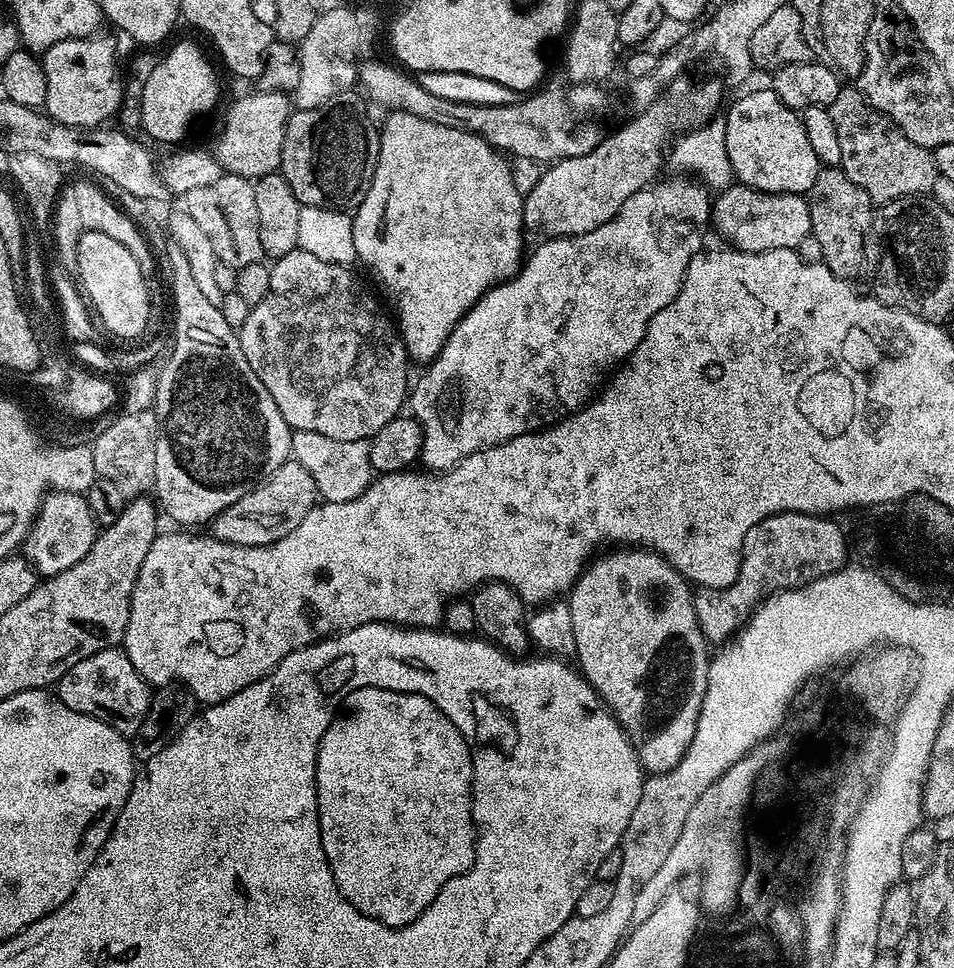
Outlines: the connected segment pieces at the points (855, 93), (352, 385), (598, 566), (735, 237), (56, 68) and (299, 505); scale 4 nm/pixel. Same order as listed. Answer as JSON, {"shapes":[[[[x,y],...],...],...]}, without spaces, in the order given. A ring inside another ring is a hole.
{"shapes":[[[[842,86],[838,98],[827,107],[830,118],[838,130],[838,146],[842,149],[839,167],[854,182],[862,186],[877,205],[907,196],[931,193],[938,184],[936,163],[931,151],[918,142],[910,142],[906,134],[886,114],[882,114],[854,86]]],[[[300,247],[290,250],[284,257],[278,257],[270,267],[270,290],[266,290],[266,298],[262,298],[262,302],[251,305],[248,310],[246,322],[242,322],[242,326],[238,330],[240,345],[242,346],[242,354],[246,354],[246,362],[250,362],[250,370],[254,370],[254,374],[258,374],[258,382],[262,382],[262,386],[266,386],[266,390],[270,390],[270,398],[274,398],[274,406],[278,406],[278,410],[282,410],[282,418],[286,418],[288,427],[298,432],[317,432],[318,434],[326,434],[326,438],[334,438],[338,442],[354,442],[355,440],[371,441],[374,434],[378,434],[378,430],[382,430],[382,426],[386,426],[386,422],[390,422],[396,416],[401,415],[403,406],[410,396],[410,379],[408,380],[408,364],[410,365],[410,357],[408,350],[404,346],[404,339],[400,337],[397,325],[390,319],[386,313],[380,309],[380,304],[364,289],[364,284],[358,277],[352,273],[353,269],[347,264],[335,264],[334,262],[322,262],[322,258],[316,257],[314,254],[306,254],[306,250]]],[[[620,546],[612,551],[616,552],[608,552],[605,556],[597,555],[580,573],[579,578],[567,593],[566,603],[570,610],[570,618],[574,621],[574,642],[576,643],[574,660],[584,679],[600,695],[605,708],[624,728],[624,732],[628,736],[629,742],[634,746],[645,773],[665,772],[682,760],[682,754],[686,754],[686,750],[690,746],[690,738],[694,736],[694,730],[698,724],[698,714],[702,710],[702,698],[706,694],[706,674],[708,673],[710,659],[710,645],[704,639],[702,630],[698,626],[698,618],[692,605],[693,589],[688,581],[677,572],[673,564],[669,564],[663,556],[656,552],[639,546]]],[[[733,182],[712,200],[711,227],[741,252],[765,252],[783,248],[799,249],[802,238],[811,236],[809,197],[785,192],[759,192],[750,186]]],[[[104,35],[70,38],[62,42],[54,42],[54,46],[43,49],[42,63],[46,74],[44,108],[47,115],[60,124],[71,128],[95,128],[111,121],[108,119],[120,108],[120,99],[124,96],[124,84],[120,81],[120,64],[116,61],[116,44],[110,37]]],[[[289,458],[285,464],[278,466],[274,474],[270,474],[258,487],[250,490],[234,506],[226,506],[211,521],[210,532],[217,540],[227,544],[238,546],[260,546],[262,544],[273,544],[281,540],[310,510],[318,503],[318,493],[314,484],[314,478],[310,478],[306,466],[302,466],[297,460]]]]}

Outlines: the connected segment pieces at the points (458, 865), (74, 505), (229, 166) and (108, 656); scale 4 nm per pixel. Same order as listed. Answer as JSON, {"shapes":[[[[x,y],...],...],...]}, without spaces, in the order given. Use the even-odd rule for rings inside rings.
{"shapes":[[[[359,688],[345,695],[316,747],[316,801],[322,850],[334,874],[334,882],[338,882],[338,890],[342,890],[344,897],[362,914],[391,928],[405,928],[414,923],[428,909],[430,902],[438,898],[438,890],[442,890],[450,878],[470,871],[476,860],[476,824],[472,821],[472,749],[458,726],[454,726],[454,722],[434,706],[434,702],[417,692]]],[[[49,491],[40,504],[36,521],[24,537],[22,555],[31,562],[41,577],[62,574],[62,570],[70,570],[74,562],[86,558],[90,546],[98,535],[98,525],[88,505],[87,495],[79,492]]],[[[252,90],[249,96],[241,98],[240,104],[229,110],[220,141],[214,147],[215,158],[225,173],[257,178],[279,169],[288,118],[294,111],[288,100],[289,97],[282,92]]],[[[117,646],[98,650],[83,658],[62,674],[54,685],[54,695],[70,710],[78,710],[78,714],[90,714],[118,730],[123,736],[131,738],[138,726],[142,726],[142,718],[146,718],[146,710],[150,710],[153,689],[148,681],[141,678],[138,670],[130,662],[127,651]]]]}

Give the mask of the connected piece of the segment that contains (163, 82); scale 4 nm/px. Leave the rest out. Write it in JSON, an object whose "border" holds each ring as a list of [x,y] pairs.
{"border":[[[180,40],[168,53],[161,55],[150,78],[142,83],[140,92],[140,124],[152,140],[172,144],[188,132],[195,116],[208,112],[220,96],[216,72],[204,52],[188,40]]]}

